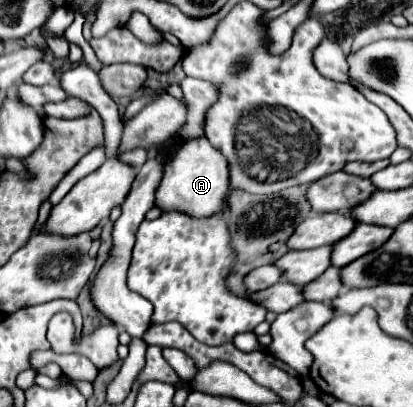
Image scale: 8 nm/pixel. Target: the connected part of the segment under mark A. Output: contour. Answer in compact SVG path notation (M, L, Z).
M200 137L198 141L188 141L188 145L180 145L180 149L172 153L168 165L164 167L164 181L156 191L156 207L162 213L180 211L194 219L206 219L218 213L226 213L230 211L228 175L230 173L228 173L226 157L218 149L214 149L206 137Z

